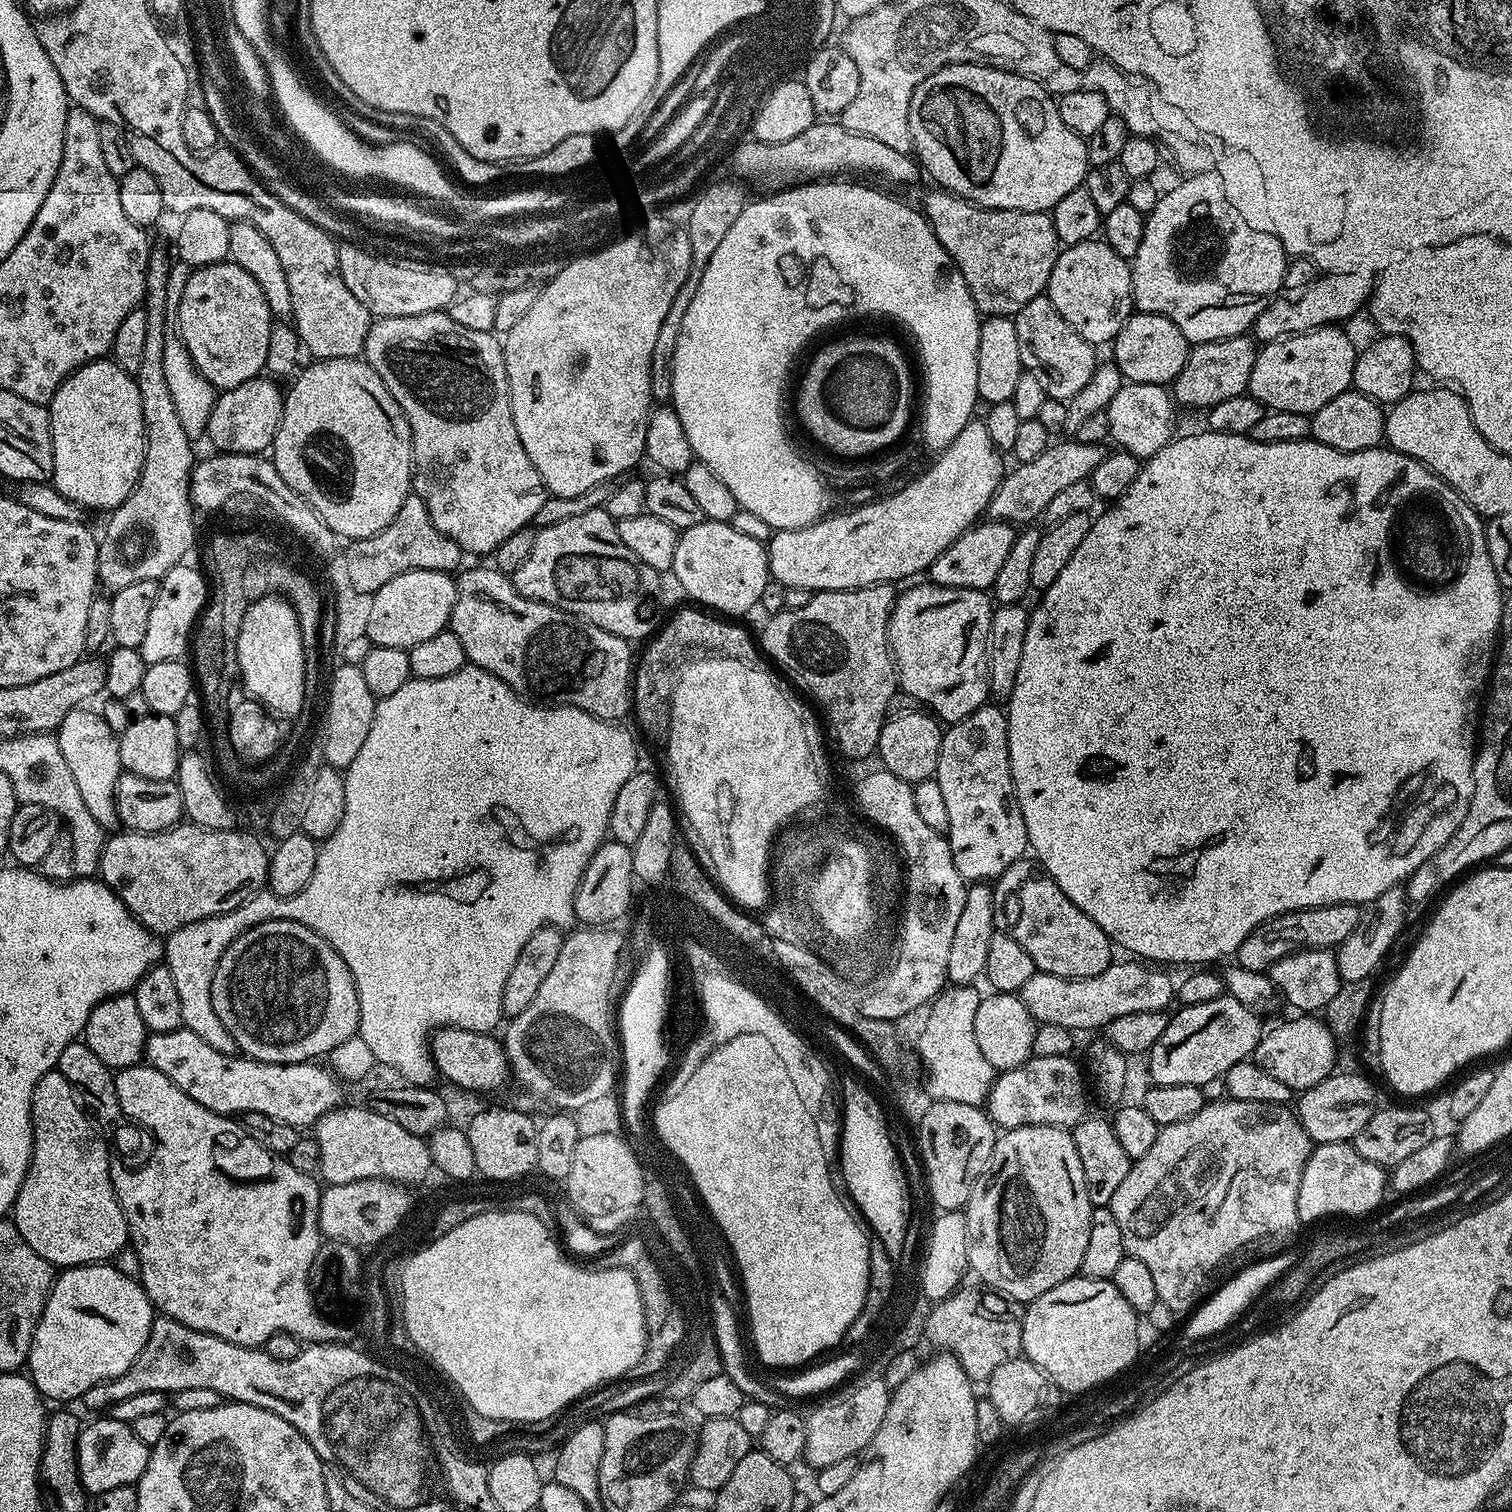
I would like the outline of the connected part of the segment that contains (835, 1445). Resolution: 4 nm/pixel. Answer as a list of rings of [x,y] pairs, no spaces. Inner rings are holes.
[[[876,1374],[869,1380],[860,1380],[857,1384],[851,1384],[821,1399],[821,1404],[812,1413],[807,1413],[804,1422],[806,1446],[803,1459],[809,1460],[814,1466],[813,1469],[819,1470],[830,1466],[830,1462],[838,1462],[838,1458],[859,1457],[867,1449],[874,1434],[878,1434],[878,1426],[882,1426],[882,1418],[886,1418],[890,1385],[883,1375]]]

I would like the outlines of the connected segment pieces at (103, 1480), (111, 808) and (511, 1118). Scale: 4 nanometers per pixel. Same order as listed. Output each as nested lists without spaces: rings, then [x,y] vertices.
[[[96,1418],[93,1424],[85,1423],[80,1430],[76,1461],[78,1474],[85,1492],[99,1494],[114,1490],[114,1486],[135,1486],[142,1478],[148,1461],[149,1445],[142,1443],[134,1434],[131,1424],[123,1424],[111,1418]]]
[[[77,706],[70,710],[70,714],[66,714],[66,718],[62,718],[54,735],[62,750],[62,758],[66,758],[66,766],[70,766],[70,774],[74,774],[74,782],[78,782],[86,810],[90,810],[90,815],[94,822],[98,822],[98,826],[116,830],[121,827],[120,815],[116,809],[116,784],[122,775],[120,741],[107,719],[99,711],[96,712],[91,712],[88,706]]]
[[[503,1106],[484,1108],[466,1124],[470,1150],[474,1150],[477,1173],[491,1182],[497,1175],[514,1174],[528,1168],[531,1159],[538,1156],[537,1121],[526,1113]]]

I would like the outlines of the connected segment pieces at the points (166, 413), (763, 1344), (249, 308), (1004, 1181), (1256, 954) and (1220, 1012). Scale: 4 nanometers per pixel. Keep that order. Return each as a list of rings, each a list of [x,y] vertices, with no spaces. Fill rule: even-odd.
[[[156,254],[149,255],[148,257],[148,269],[146,270],[146,286],[144,287],[145,294],[142,301],[142,307],[146,314],[146,347],[142,353],[142,366],[138,366],[138,370],[134,373],[134,379],[138,386],[138,394],[142,398],[142,418],[144,419],[144,465],[140,471],[140,477],[138,482],[134,486],[134,490],[130,494],[130,498],[126,498],[126,502],[122,502],[122,506],[118,506],[107,517],[108,529],[104,532],[104,537],[99,537],[98,543],[100,549],[98,550],[98,580],[101,585],[104,584],[108,587],[109,593],[122,590],[126,586],[131,586],[134,582],[146,582],[147,580],[159,581],[161,576],[165,576],[168,571],[176,564],[181,563],[185,559],[184,556],[192,548],[192,543],[196,540],[196,520],[194,515],[194,509],[192,507],[192,495],[190,494],[190,486],[192,485],[192,469],[194,467],[194,459],[192,460],[192,444],[193,441],[186,434],[186,430],[182,430],[182,421],[178,419],[178,410],[174,410],[174,398],[170,398],[170,386],[166,386],[166,366],[164,365],[164,355],[166,354],[166,346],[170,339],[170,333],[168,333],[168,324],[170,320],[170,293],[168,291],[168,279],[172,273],[173,261],[167,260],[164,256],[156,256]]]
[[[756,1036],[736,1040],[736,1045],[729,1046],[726,1054],[716,1052],[708,1064],[691,1069],[687,1076],[688,1081],[676,1093],[667,1097],[663,1110],[658,1114],[658,1126],[664,1132],[664,1141],[672,1144],[672,1149],[680,1152],[680,1157],[687,1160],[687,1167],[702,1186],[704,1197],[712,1204],[715,1214],[720,1216],[720,1225],[736,1243],[738,1262],[744,1264],[744,1277],[750,1280],[752,1309],[746,1314],[746,1320],[752,1323],[752,1340],[756,1343],[756,1352],[761,1362],[773,1364],[776,1370],[792,1370],[807,1365],[817,1359],[815,1356],[819,1352],[834,1347],[840,1339],[843,1341],[847,1337],[848,1327],[864,1309],[870,1278],[869,1229],[857,1212],[848,1212],[848,1208],[836,1200],[836,1192],[832,1192],[832,1184],[828,1184],[828,1172],[824,1172],[824,1156],[820,1156],[816,1132],[812,1132],[812,1120],[808,1120],[804,1104],[796,1100],[796,1088],[788,1084],[788,1076],[784,1076],[784,1068],[780,1068],[780,1060],[776,1060],[776,1052],[772,1052],[764,1040],[756,1040]]]
[[[225,262],[223,264],[211,264],[205,268],[191,269],[184,278],[184,289],[178,294],[177,300],[180,301],[178,301],[177,304],[175,301],[174,304],[174,324],[176,320],[177,326],[180,327],[178,339],[188,352],[188,356],[194,362],[196,369],[212,383],[213,388],[217,390],[237,388],[238,386],[242,386],[242,382],[250,382],[265,371],[268,362],[268,351],[270,350],[270,330],[274,323],[274,317],[270,306],[266,302],[266,298],[262,294],[262,286],[258,286],[258,282],[254,282],[254,278],[250,278],[250,274],[246,274],[246,270],[242,270],[242,266]]]
[[[1027,1124],[1021,1128],[1001,1131],[996,1137],[996,1145],[992,1151],[990,1162],[978,1178],[978,1182],[972,1187],[968,1203],[963,1209],[966,1226],[968,1227],[968,1267],[973,1273],[976,1271],[985,1280],[983,1283],[989,1289],[1004,1293],[1010,1300],[1021,1302],[1036,1300],[1042,1294],[1046,1294],[1046,1290],[1054,1290],[1054,1286],[1071,1280],[1073,1276],[1079,1273],[1082,1258],[1086,1254],[1086,1242],[1090,1239],[1090,1214],[1092,1209],[1092,1203],[1086,1194],[1086,1178],[1082,1174],[1082,1162],[1078,1158],[1078,1150],[1074,1150],[1074,1138],[1069,1129],[1050,1126],[1049,1124]]]
[[[1331,904],[1317,908],[1303,908],[1297,912],[1287,912],[1259,924],[1238,946],[1234,957],[1235,963],[1242,965],[1246,970],[1267,973],[1276,960],[1283,956],[1290,956],[1294,952],[1305,948],[1326,948],[1335,950],[1340,947],[1350,934],[1354,934],[1354,926],[1358,926],[1361,909],[1354,904]]]
[[[1227,994],[1214,998],[1214,1002],[1198,1002],[1198,1006],[1183,1005],[1181,1012],[1172,1012],[1162,1038],[1154,1042],[1152,1051],[1147,1053],[1149,1074],[1153,1085],[1190,1086],[1196,1084],[1207,1086],[1211,1080],[1219,1081],[1238,1062],[1249,1059],[1260,1045],[1262,1035],[1261,1017],[1256,1016],[1238,998]]]

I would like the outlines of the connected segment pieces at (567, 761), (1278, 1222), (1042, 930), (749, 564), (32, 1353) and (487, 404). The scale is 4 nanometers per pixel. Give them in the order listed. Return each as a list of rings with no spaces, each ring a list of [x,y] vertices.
[[[469,663],[462,670],[458,670],[458,674],[449,674],[447,678],[413,678],[406,682],[406,686],[402,686],[402,690],[377,699],[370,734],[366,734],[366,742],[362,745],[362,750],[358,750],[358,758],[350,762],[350,766],[343,773],[346,814],[342,814],[342,822],[338,830],[334,830],[332,837],[319,845],[314,878],[310,878],[303,890],[293,896],[279,896],[271,890],[255,892],[252,899],[242,902],[242,906],[221,916],[207,916],[198,922],[190,922],[168,933],[163,941],[162,960],[174,977],[182,1005],[183,1027],[198,1034],[198,1038],[202,1038],[202,1042],[207,1042],[209,1046],[214,1046],[214,1050],[229,1054],[237,1051],[230,1030],[226,1030],[226,1026],[222,1026],[222,1018],[214,1014],[212,983],[216,967],[224,951],[254,926],[267,920],[289,920],[306,924],[339,954],[342,962],[346,962],[356,983],[356,993],[360,996],[360,1027],[363,1038],[370,1050],[374,1050],[374,1058],[383,1067],[385,1064],[386,1067],[393,1068],[396,1072],[405,1072],[408,1076],[416,1076],[419,1072],[431,1073],[434,1065],[430,1037],[437,1028],[461,1028],[491,1033],[492,1027],[504,1016],[502,994],[506,990],[506,978],[510,978],[510,970],[514,962],[518,962],[522,946],[530,942],[530,934],[547,924],[564,930],[568,923],[576,920],[574,898],[582,874],[594,850],[598,850],[609,835],[610,810],[614,806],[614,798],[618,798],[618,790],[622,790],[626,778],[630,778],[638,770],[637,737],[632,737],[626,729],[620,727],[624,726],[610,720],[600,720],[597,716],[591,716],[577,708],[541,706],[539,703],[529,702],[513,692],[494,674]]]
[[[1231,1098],[1223,1099],[1216,1100],[1213,1104],[1212,1101],[1205,1102],[1202,1108],[1192,1117],[1161,1127],[1160,1133],[1154,1138],[1154,1146],[1150,1146],[1150,1150],[1141,1160],[1133,1163],[1131,1170],[1126,1174],[1125,1180],[1122,1181],[1122,1186],[1118,1186],[1110,1205],[1114,1219],[1117,1220],[1118,1226],[1122,1229],[1125,1253],[1138,1258],[1138,1262],[1142,1262],[1150,1269],[1150,1274],[1154,1277],[1154,1287],[1158,1289],[1156,1298],[1166,1302],[1166,1306],[1170,1306],[1170,1310],[1174,1310],[1178,1314],[1184,1314],[1184,1311],[1189,1307],[1188,1312],[1197,1303],[1196,1295],[1199,1294],[1204,1279],[1227,1256],[1234,1255],[1239,1248],[1244,1248],[1247,1244],[1262,1239],[1263,1236],[1276,1236],[1279,1232],[1292,1232],[1301,1223],[1296,1209],[1298,1186],[1302,1182],[1302,1170],[1306,1166],[1308,1155],[1312,1152],[1314,1145],[1306,1134],[1306,1130],[1297,1120],[1295,1111],[1283,1104],[1263,1104],[1262,1102],[1242,1102]]]
[[[1021,858],[1011,864],[1008,869],[995,881],[992,888],[994,898],[994,922],[997,929],[1012,935],[1014,942],[1034,958],[1036,971],[1061,976],[1067,980],[1085,980],[1094,974],[1102,974],[1114,962],[1114,945],[1108,935],[1097,926],[1093,920],[1086,918],[1058,885],[1048,877],[1048,873],[1041,870],[1031,859]]]
[[[706,518],[677,535],[670,572],[676,575],[685,594],[692,599],[689,601],[713,613],[736,618],[739,612],[755,609],[762,598],[762,590],[766,590],[770,579],[768,549],[765,542],[734,530],[729,521]]]
[[[111,1263],[65,1268],[53,1279],[48,1301],[44,1303],[40,1320],[36,1324],[28,1351],[27,1375],[40,1395],[49,1401],[79,1401],[86,1390],[90,1390],[90,1386],[101,1384],[103,1380],[113,1380],[130,1370],[134,1358],[138,1358],[142,1346],[146,1346],[148,1335],[152,1333],[153,1319],[154,1309],[144,1292],[143,1284],[122,1274]]]
[[[447,311],[431,312],[430,314],[418,314],[417,316],[385,316],[377,319],[372,327],[368,329],[366,334],[366,342],[362,353],[363,359],[376,371],[378,378],[382,378],[382,382],[386,386],[386,390],[390,390],[390,394],[394,398],[394,402],[398,402],[398,406],[404,412],[404,417],[408,419],[408,425],[412,431],[412,486],[415,495],[422,498],[422,502],[426,506],[426,510],[430,514],[430,518],[434,522],[434,526],[438,526],[438,530],[442,530],[442,534],[446,534],[446,538],[454,538],[454,542],[458,542],[458,546],[465,553],[473,552],[474,555],[480,556],[483,552],[488,554],[495,553],[498,546],[502,546],[502,542],[506,542],[506,538],[510,538],[510,534],[514,534],[518,530],[529,527],[535,521],[538,510],[542,510],[542,506],[548,501],[550,495],[545,488],[542,478],[538,474],[538,470],[534,470],[534,462],[530,462],[530,454],[526,454],[526,446],[522,446],[522,438],[518,438],[518,430],[514,426],[514,414],[512,413],[512,403],[510,402],[510,394],[508,393],[508,375],[506,374],[506,366],[504,365],[504,345],[492,332],[483,332],[482,330],[466,330],[466,326],[458,326],[458,322],[454,322],[448,316]]]

